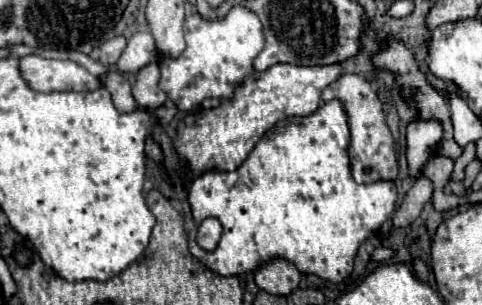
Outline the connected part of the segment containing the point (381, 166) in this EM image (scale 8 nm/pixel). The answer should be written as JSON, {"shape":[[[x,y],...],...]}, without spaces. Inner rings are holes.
{"shape":[[[342,73],[334,83],[322,91],[322,101],[340,99],[350,117],[350,163],[356,183],[374,183],[374,181],[394,181],[398,177],[398,163],[392,149],[392,135],[386,125],[386,115],[378,93],[370,87],[360,75]]]}

